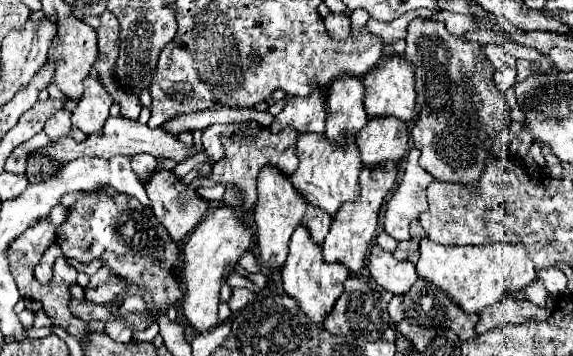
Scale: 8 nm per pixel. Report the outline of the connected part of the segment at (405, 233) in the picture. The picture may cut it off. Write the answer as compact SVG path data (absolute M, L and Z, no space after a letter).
M414 147L408 153L404 177L386 205L384 231L398 241L410 237L410 223L418 219L420 211L426 211L426 187L434 181L434 177L430 177L430 173L418 165L418 157L420 153Z

